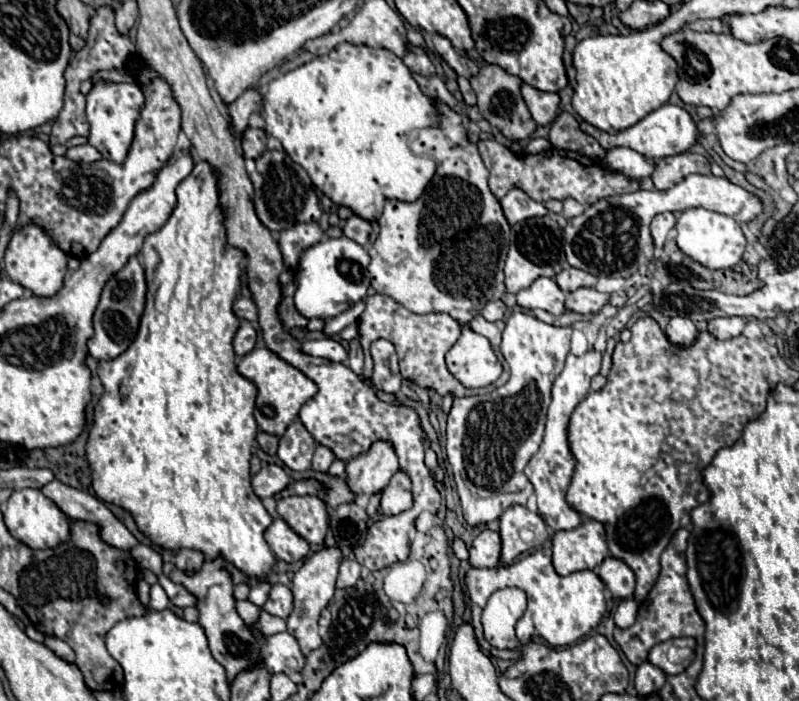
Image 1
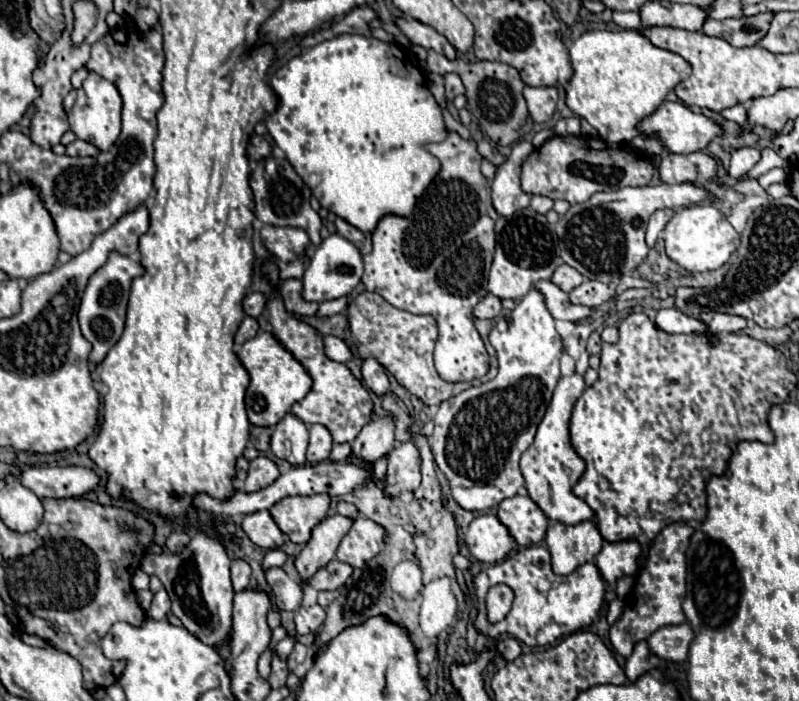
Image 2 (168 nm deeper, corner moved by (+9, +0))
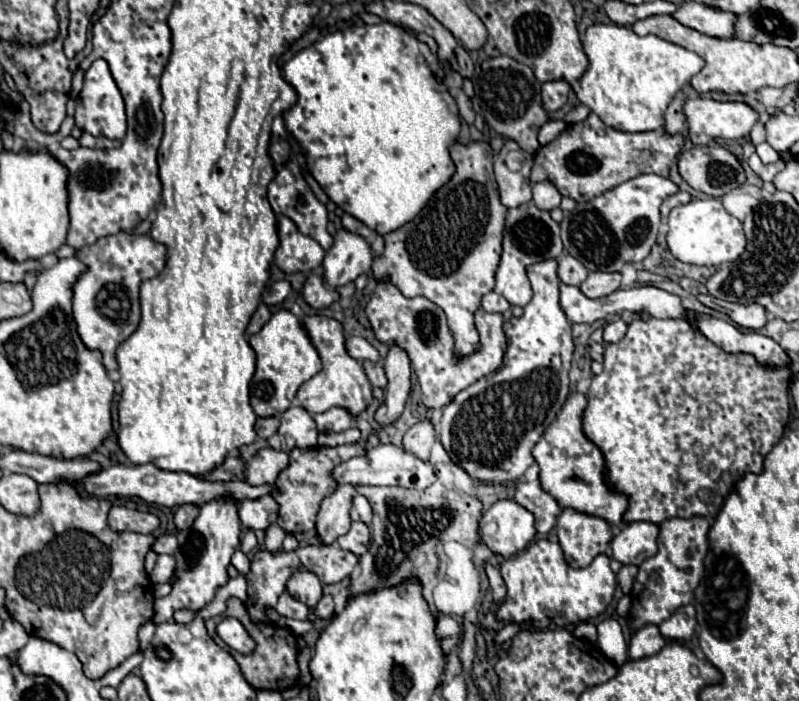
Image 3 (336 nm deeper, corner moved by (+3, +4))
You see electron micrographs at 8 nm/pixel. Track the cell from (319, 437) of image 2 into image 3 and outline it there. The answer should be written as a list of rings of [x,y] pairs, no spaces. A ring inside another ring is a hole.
[[[332,408],[328,412],[316,414],[314,422],[318,426],[318,432],[328,432],[328,434],[344,432],[344,430],[352,428],[352,424],[354,424],[352,416],[344,408]]]

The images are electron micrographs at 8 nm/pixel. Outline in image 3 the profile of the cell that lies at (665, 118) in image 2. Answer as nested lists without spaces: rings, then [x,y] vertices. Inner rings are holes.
[[[712,98],[686,100],[682,106],[682,112],[688,124],[688,138],[694,146],[706,146],[710,140],[716,140],[716,138],[722,138],[722,140],[742,138],[752,130],[754,122],[758,122],[758,114],[750,106],[738,104],[738,102],[716,102]]]

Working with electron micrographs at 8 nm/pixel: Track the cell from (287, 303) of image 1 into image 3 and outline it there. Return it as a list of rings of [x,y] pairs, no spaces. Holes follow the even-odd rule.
[[[308,274],[304,280],[304,288],[302,288],[302,296],[306,300],[306,304],[310,304],[312,308],[326,308],[332,302],[338,300],[338,292],[330,290],[324,286],[322,276],[320,274]]]

